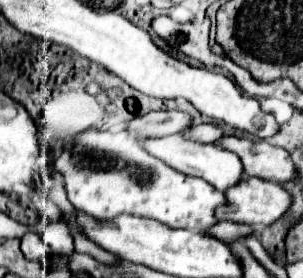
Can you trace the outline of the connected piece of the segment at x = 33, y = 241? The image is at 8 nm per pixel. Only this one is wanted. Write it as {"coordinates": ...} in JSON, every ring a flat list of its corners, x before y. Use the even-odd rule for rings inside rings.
{"coordinates":[[25,232,21,238,21,252,29,260,45,260,49,254,49,248,37,232]]}

